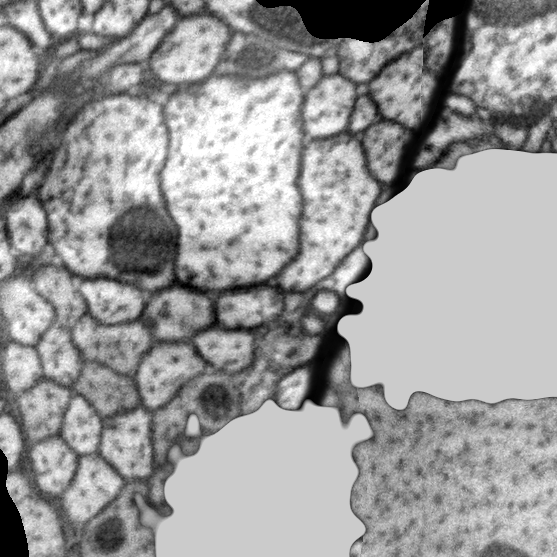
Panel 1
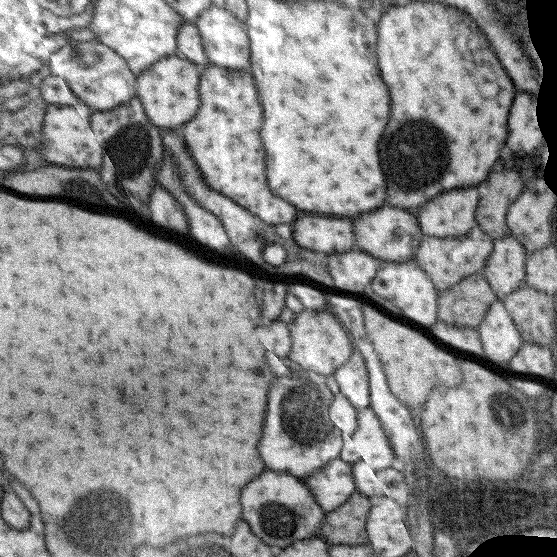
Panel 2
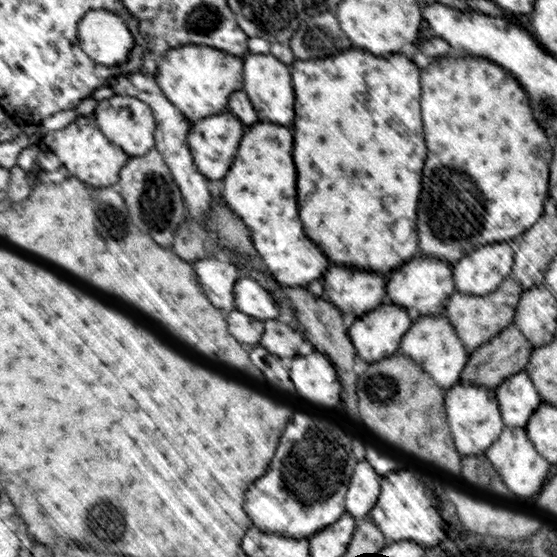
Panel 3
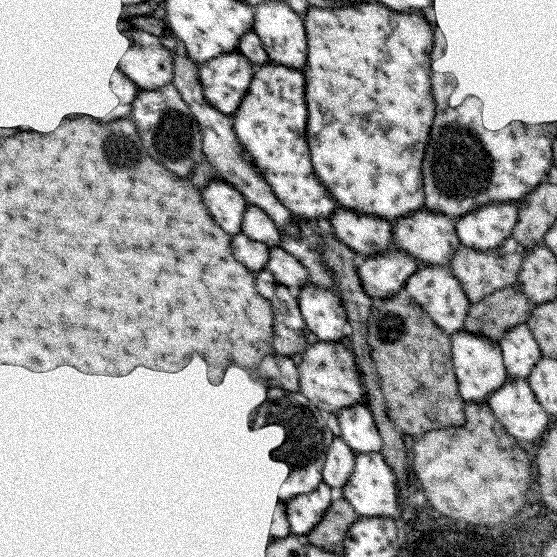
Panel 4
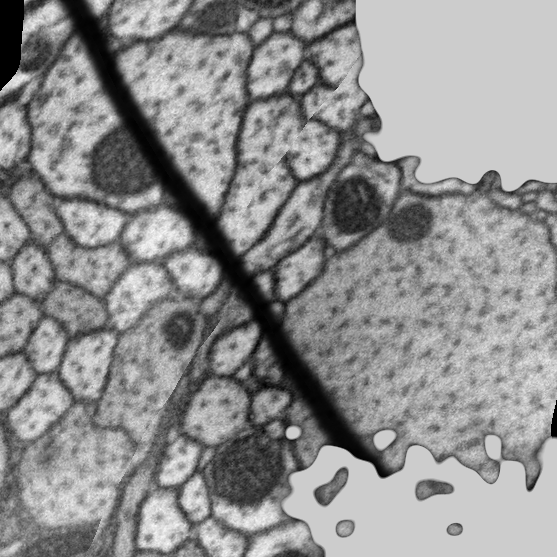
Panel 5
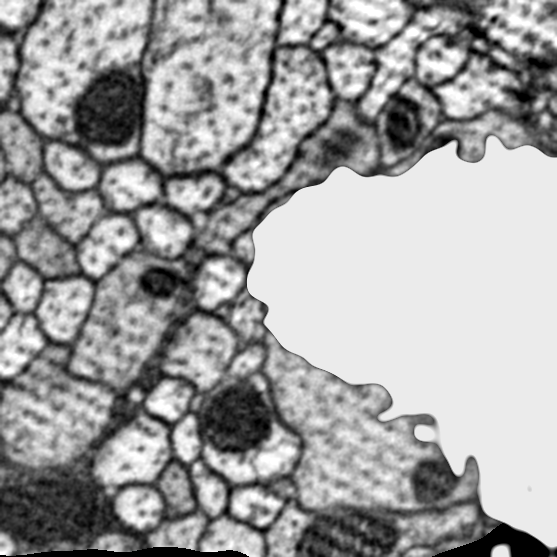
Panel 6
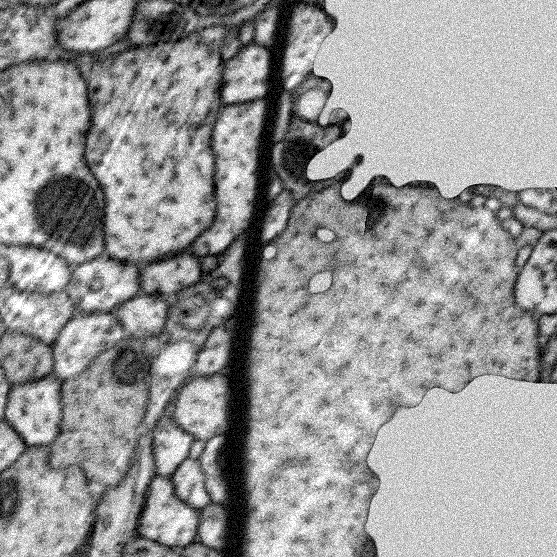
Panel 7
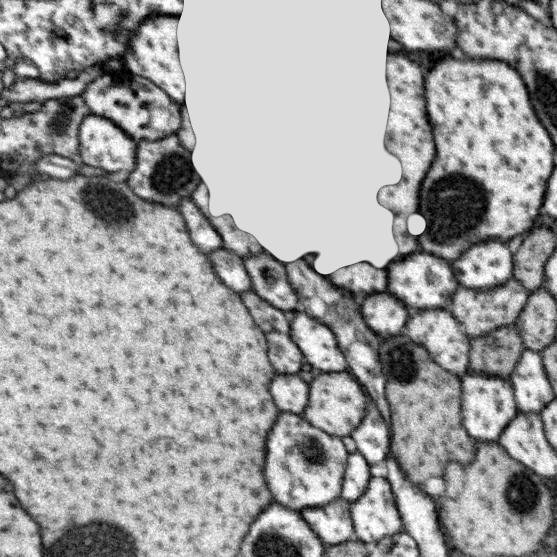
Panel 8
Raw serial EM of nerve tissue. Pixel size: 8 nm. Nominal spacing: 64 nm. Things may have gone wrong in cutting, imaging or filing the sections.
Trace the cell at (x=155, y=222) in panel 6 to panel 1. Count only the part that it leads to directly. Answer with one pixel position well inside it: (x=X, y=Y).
(x=229, y=349)

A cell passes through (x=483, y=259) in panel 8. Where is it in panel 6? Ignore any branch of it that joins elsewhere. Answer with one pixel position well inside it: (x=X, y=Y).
(x=73, y=171)

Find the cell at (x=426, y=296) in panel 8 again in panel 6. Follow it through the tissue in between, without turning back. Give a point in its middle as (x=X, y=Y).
(x=125, y=186)

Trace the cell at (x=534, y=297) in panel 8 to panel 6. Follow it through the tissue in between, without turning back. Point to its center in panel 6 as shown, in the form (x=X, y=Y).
(x=14, y=204)

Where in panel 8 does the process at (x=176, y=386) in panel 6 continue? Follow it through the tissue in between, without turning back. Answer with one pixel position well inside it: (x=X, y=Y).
(x=371, y=439)

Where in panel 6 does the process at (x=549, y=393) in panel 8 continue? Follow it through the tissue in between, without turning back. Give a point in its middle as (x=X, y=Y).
(x=22, y=286)

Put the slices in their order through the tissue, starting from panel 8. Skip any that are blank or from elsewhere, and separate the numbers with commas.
8, 7, 2, 1, 5, 4, 3, 6

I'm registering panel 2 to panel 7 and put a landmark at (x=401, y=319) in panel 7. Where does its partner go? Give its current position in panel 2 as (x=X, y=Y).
(x=65, y=276)

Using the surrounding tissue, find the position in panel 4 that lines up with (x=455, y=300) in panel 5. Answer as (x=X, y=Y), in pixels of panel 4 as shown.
(x=67, y=226)

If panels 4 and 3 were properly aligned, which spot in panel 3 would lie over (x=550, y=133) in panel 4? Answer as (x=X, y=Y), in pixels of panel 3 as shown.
(x=542, y=172)

